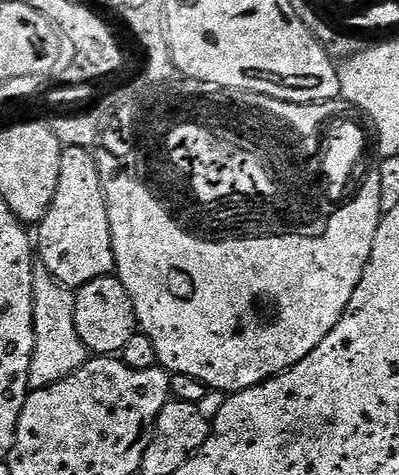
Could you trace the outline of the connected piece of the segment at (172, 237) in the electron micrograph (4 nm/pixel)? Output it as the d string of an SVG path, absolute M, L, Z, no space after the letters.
M100 146L95 149L94 155L102 178L104 197L106 198L108 217L110 218L110 234L112 235L114 258L116 259L115 275L122 282L122 286L126 286L126 294L132 296L132 305L136 311L136 322L139 331L148 336L150 342L154 342L157 365L163 368L165 372L172 376L190 374L190 378L198 378L198 382L202 382L213 392L223 392L225 394L241 392L247 388L258 386L275 376L281 376L289 368L294 367L298 362L302 362L302 358L310 355L320 345L322 338L326 338L326 334L330 334L330 330L334 330L334 326L338 326L346 306L362 278L366 262L370 258L370 250L374 246L374 234L378 234L378 226L382 215L380 207L382 190L377 187L377 182L370 182L366 185L366 190L360 195L360 200L356 200L356 204L352 204L352 208L344 208L344 212L340 212L340 216L336 216L336 220L332 220L328 237L324 240L306 241L297 239L288 243L279 243L270 241L270 239L246 241L243 238L237 238L237 240L224 238L217 242L201 238L195 234L186 234L185 229L176 223L176 217L172 215L165 205L164 208L160 205L159 198L146 185L139 184L130 173L123 172L120 169L120 166L122 166L121 161L116 159L114 154L108 153L106 149Z

